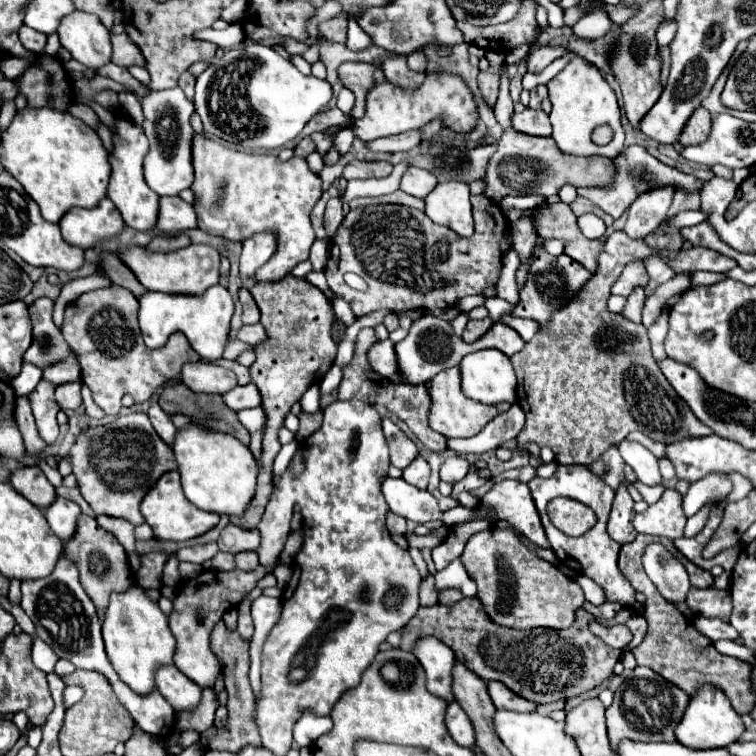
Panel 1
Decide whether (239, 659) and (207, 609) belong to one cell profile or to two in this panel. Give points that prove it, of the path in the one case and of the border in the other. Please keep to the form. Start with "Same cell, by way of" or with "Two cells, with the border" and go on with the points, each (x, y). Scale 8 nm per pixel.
Two cells, with the border (222, 620), (219, 620), (216, 623), (216, 626), (212, 631), (210, 641), (213, 652), (218, 656), (218, 659), (222, 662), (222, 677)

